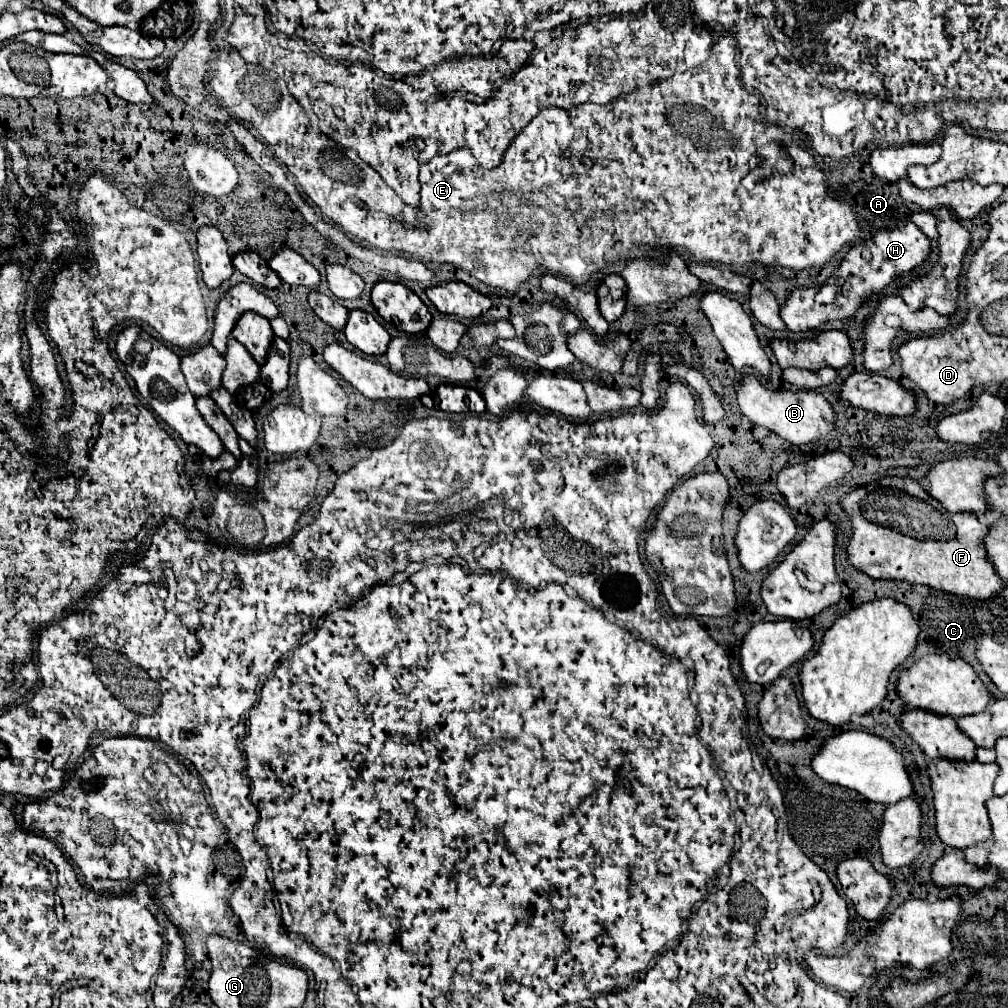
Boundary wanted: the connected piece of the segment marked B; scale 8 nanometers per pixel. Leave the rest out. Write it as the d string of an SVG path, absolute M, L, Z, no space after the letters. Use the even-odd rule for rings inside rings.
M752 374L742 376L742 380L738 384L734 384L736 390L736 400L738 406L742 410L742 414L746 418L750 418L754 424L764 426L772 432L776 432L780 438L788 440L790 444L802 446L808 442L814 442L822 436L826 436L832 430L834 424L834 410L830 408L830 404L824 400L822 394L814 392L814 390L770 390L766 386L760 384L760 380Z

